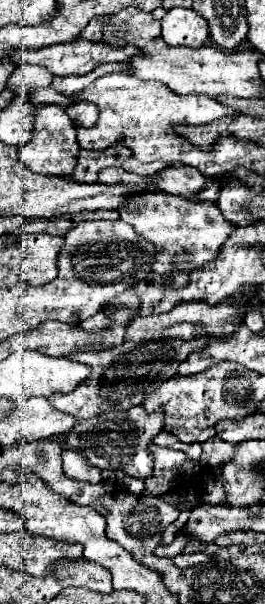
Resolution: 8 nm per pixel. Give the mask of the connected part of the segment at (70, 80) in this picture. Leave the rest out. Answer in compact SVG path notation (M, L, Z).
M119 62L119 64L103 64L103 66L97 66L95 70L91 70L89 74L85 76L55 76L53 78L53 88L59 90L61 94L67 94L67 98L71 98L73 94L79 94L81 90L85 90L85 86L89 86L95 78L103 76L103 74L111 74L111 72L123 72L123 74L129 74L129 66Z

